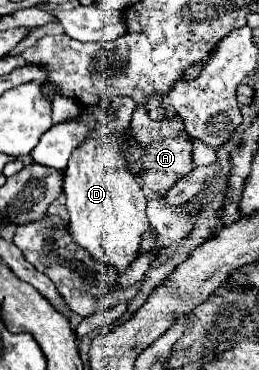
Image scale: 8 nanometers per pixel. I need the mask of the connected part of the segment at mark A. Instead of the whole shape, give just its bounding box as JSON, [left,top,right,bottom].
[131,106,195,192]

